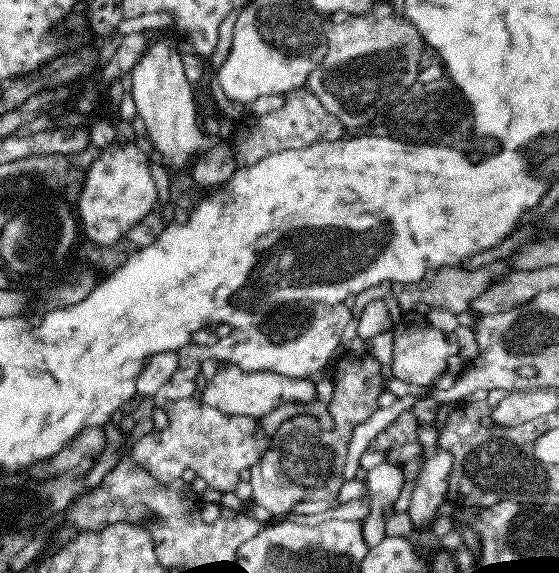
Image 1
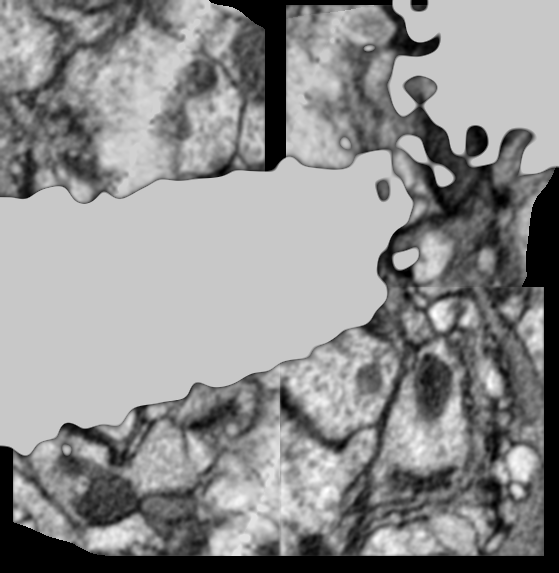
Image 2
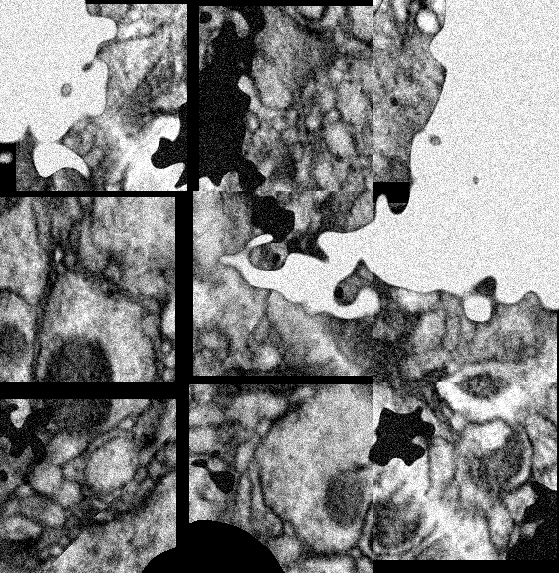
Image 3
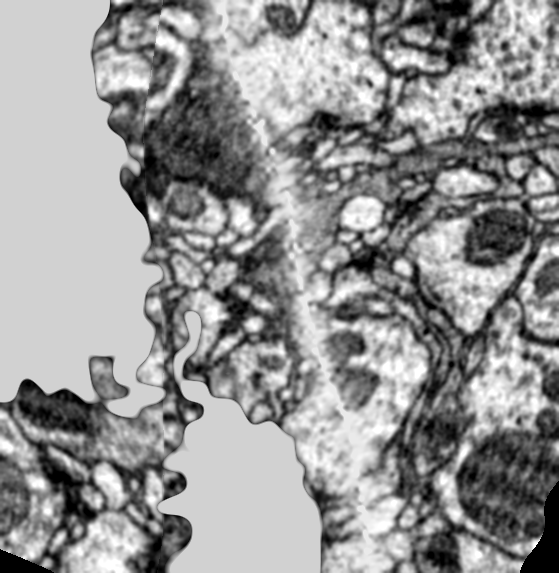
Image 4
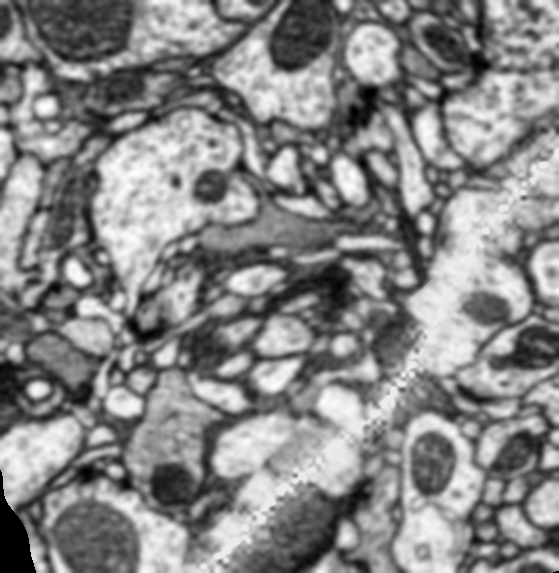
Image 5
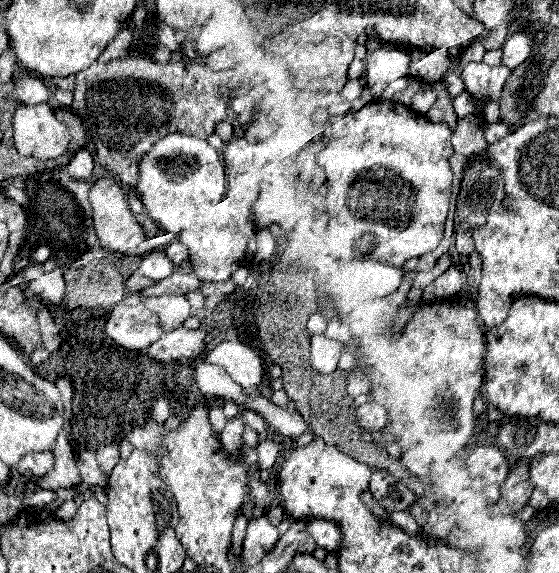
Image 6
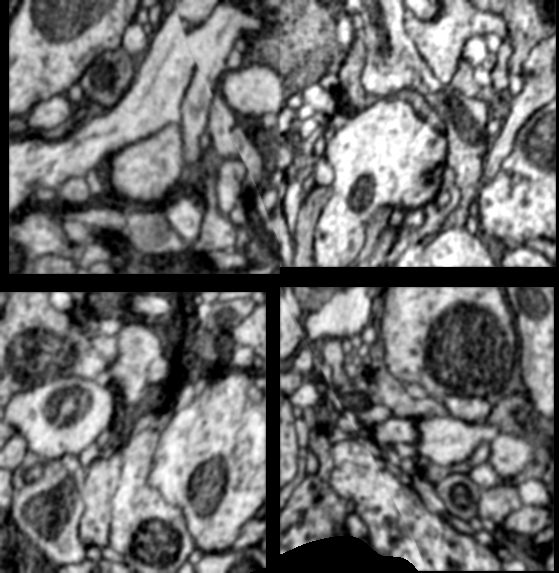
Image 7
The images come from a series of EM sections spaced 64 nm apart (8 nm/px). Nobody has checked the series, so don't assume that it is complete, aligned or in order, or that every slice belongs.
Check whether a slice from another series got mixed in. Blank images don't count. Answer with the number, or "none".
1

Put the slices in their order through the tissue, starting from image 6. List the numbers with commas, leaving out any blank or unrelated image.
6, 2, 4, 5, 3, 7

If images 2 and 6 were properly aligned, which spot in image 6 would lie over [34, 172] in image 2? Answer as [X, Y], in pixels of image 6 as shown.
[259, 376]

